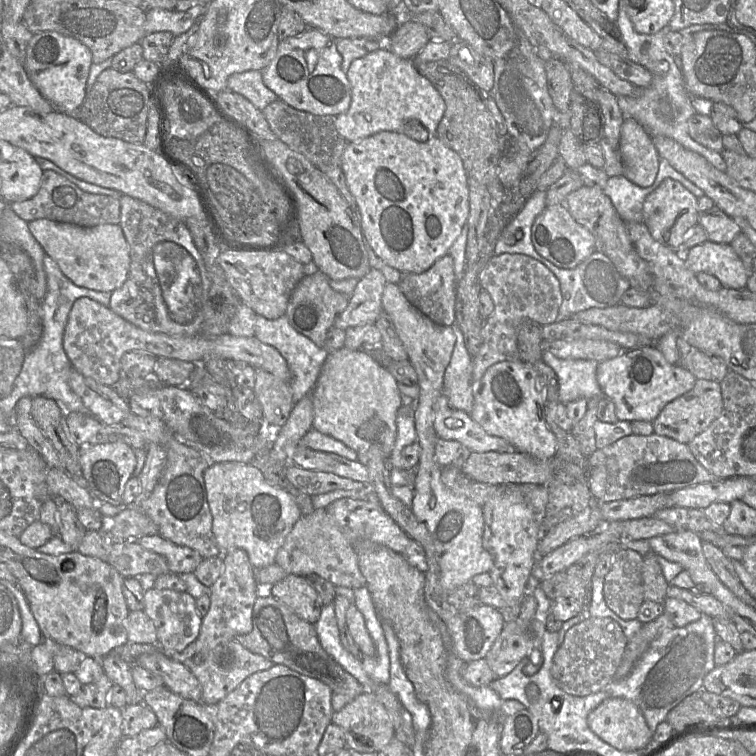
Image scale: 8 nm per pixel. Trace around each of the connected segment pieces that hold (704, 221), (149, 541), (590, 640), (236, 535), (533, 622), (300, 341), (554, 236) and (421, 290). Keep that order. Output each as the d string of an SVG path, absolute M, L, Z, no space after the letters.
M716 205L699 213L698 224L705 229L708 240L715 243L730 244L741 232L739 225Z
M160 535L140 536L135 541L144 549L166 558L170 573L193 573L203 558L195 550L179 546Z
M587 617L567 631L553 658L552 678L559 688L570 695L587 696L597 693L613 680L626 644L627 638L615 620Z
M211 463L203 472L203 480L212 516L212 532L220 556L234 549L243 549L254 570L274 564L279 548L302 516L294 498L288 492L270 485L261 471L250 463Z
M537 610L531 620L518 617L506 622L485 657L496 678L509 674L530 653L529 662L523 671L528 676L537 673L543 663L541 645L545 631L545 616L537 613Z
M257 315L253 336L260 342L275 348L285 359L291 373L291 379L288 382L288 386L291 390L293 403L298 402L304 396L310 394L320 373L321 366L329 352L323 347L318 347L309 338L297 332L291 326L285 315L274 320L269 320Z
M565 203L546 206L533 222L531 240L542 257L563 269L577 267L596 251L593 234L572 217Z
M449 253L439 258L425 272L401 272L396 284L406 299L433 322L444 326L451 326L455 323L457 280L454 273L454 262Z

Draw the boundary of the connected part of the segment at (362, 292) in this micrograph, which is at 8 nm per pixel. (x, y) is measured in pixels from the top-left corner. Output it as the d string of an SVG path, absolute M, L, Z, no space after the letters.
M371 268L361 278L349 297L347 307L335 319L333 327L346 330L349 327L374 324L382 311L382 293L387 281L380 269Z

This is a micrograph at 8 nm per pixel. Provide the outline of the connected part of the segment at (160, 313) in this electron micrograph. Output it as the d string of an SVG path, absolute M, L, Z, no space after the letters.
M35 157L35 160L43 171L55 171L85 192L111 196L120 202L119 226L129 247L130 266L128 277L124 284L111 292L109 309L131 324L149 332L179 337L199 334L202 322L202 307L206 301L211 281L203 259L197 251L184 221L169 216L143 201L121 194L117 190L104 188L78 179L48 159Z

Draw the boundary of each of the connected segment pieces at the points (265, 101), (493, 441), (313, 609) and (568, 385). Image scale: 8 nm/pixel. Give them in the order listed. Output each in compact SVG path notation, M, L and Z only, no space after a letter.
M249 70L232 74L227 80L227 90L244 96L261 111L270 103L279 99L264 84L260 70Z
M445 395L435 402L434 428L438 438L458 441L471 452L516 451L505 439L487 434L468 413L451 408Z
M287 574L284 579L265 590L301 619L313 625L318 620L323 605L305 576Z
M548 351L543 352L542 359L557 375L561 403L567 404L580 398L589 400L603 395L596 379L599 362L587 359L561 359Z

